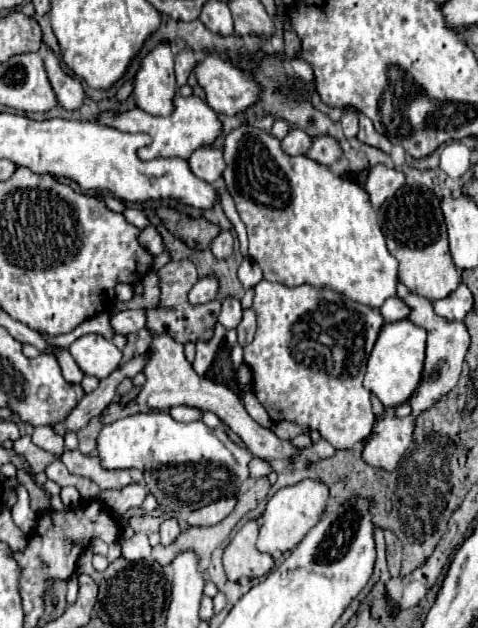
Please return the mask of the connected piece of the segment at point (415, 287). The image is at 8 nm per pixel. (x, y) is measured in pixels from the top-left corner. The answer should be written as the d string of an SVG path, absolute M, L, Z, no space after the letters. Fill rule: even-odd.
M406 185L380 207L378 217L384 239L388 243L388 251L400 263L398 277L410 291L436 301L458 287L460 275L448 249L448 235L440 211L440 199L432 191Z

